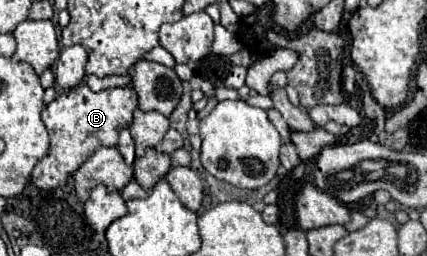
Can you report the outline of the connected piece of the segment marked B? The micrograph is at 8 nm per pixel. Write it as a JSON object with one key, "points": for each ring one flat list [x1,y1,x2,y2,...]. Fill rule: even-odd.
{"points":[[80,84,68,92,62,92,54,102,42,110,42,122,50,134,50,150,32,170,30,182,36,188,52,190,62,184,88,160,98,146,116,146,118,134,132,120,132,112,138,106,138,96,132,86,106,88,92,92,86,84]]}

